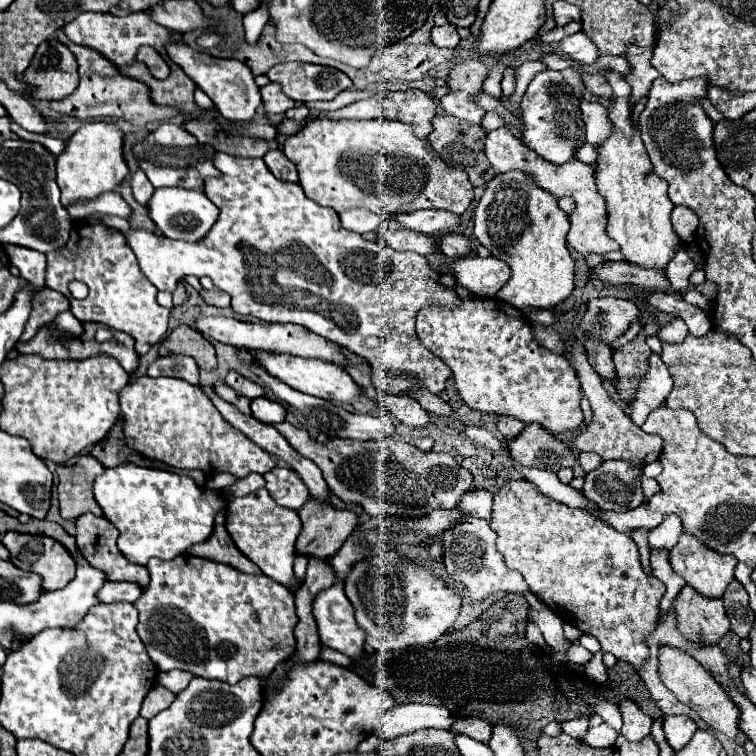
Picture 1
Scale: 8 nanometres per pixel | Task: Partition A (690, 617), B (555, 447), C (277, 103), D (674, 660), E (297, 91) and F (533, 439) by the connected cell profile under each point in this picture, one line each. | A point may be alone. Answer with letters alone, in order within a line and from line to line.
A
B F
C
D
E

